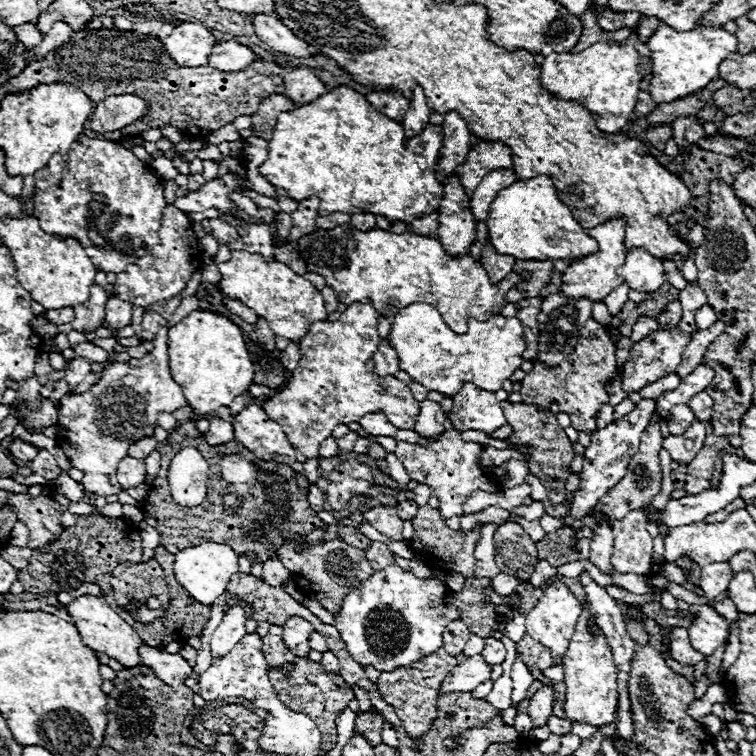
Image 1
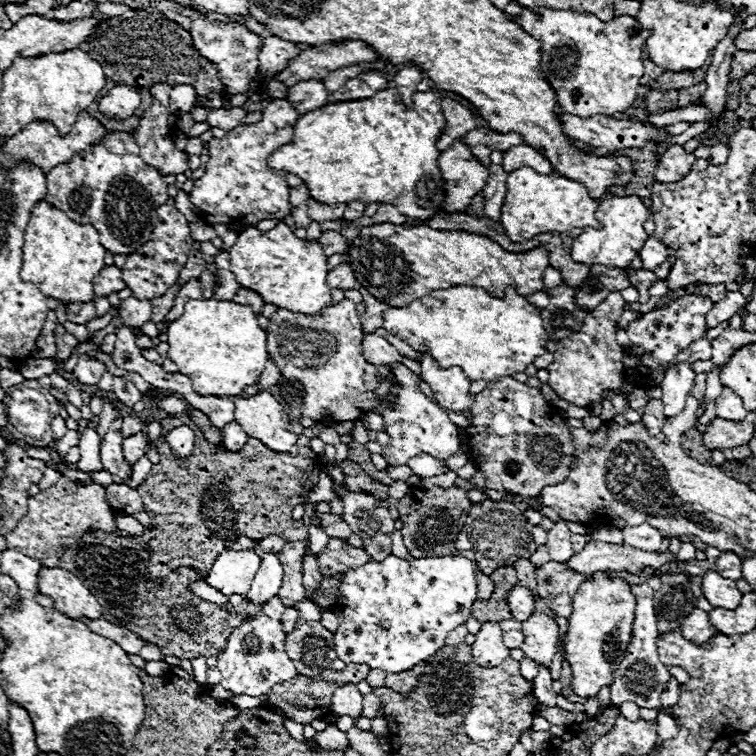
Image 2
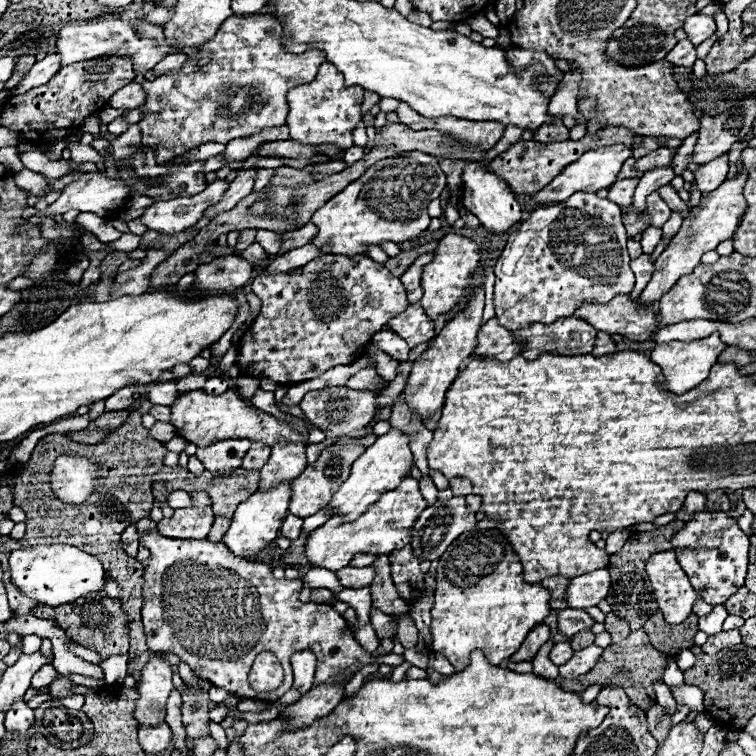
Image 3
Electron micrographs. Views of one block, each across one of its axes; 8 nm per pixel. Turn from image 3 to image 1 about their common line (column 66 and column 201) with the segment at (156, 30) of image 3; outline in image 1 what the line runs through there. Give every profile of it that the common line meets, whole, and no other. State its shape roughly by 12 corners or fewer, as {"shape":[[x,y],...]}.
{"shape":[[182,22],[164,48],[182,66],[208,64],[216,38]]}

